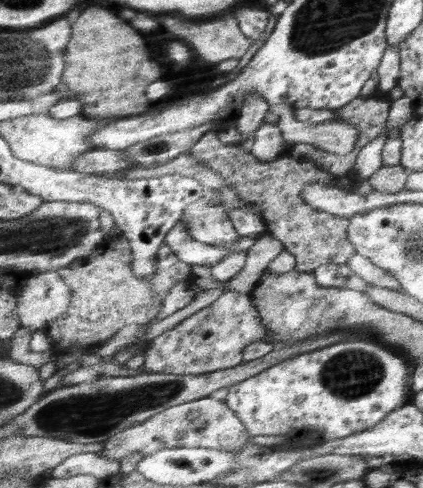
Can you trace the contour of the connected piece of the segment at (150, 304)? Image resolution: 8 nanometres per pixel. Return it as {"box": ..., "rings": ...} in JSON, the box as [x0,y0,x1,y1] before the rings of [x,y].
{"box":[49,236,194,353],"rings":[[[123,236],[111,238],[93,252],[81,268],[63,267],[56,269],[72,289],[72,302],[66,314],[59,316],[49,327],[53,338],[50,353],[61,353],[65,345],[79,343],[81,349],[95,351],[97,346],[103,346],[107,340],[114,338],[119,330],[131,324],[145,324],[157,316],[163,300],[169,291],[183,281],[193,283],[194,275],[191,265],[184,263],[175,256],[171,248],[163,243],[157,250],[157,272],[151,280],[139,280],[134,272],[134,253],[129,241]]]}

